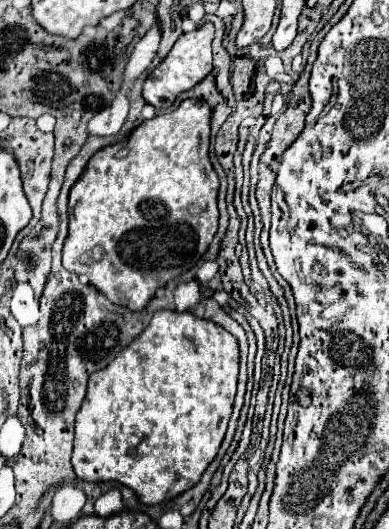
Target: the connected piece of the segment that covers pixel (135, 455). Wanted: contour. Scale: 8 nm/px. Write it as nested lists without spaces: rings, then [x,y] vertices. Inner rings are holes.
[[[158,310],[152,316],[148,328],[136,340],[132,340],[106,368],[94,372],[88,380],[88,394],[82,402],[80,412],[76,414],[76,438],[74,438],[74,454],[72,454],[72,466],[74,466],[76,476],[86,482],[120,482],[120,484],[132,488],[134,494],[138,496],[138,500],[148,506],[160,504],[164,500],[172,500],[172,498],[180,496],[182,492],[190,490],[192,486],[196,486],[200,476],[208,468],[208,464],[216,458],[218,448],[226,434],[228,420],[232,416],[232,406],[234,406],[234,396],[236,396],[236,380],[238,380],[238,358],[240,358],[238,340],[230,332],[226,332],[222,326],[218,326],[210,320],[198,318],[192,312],[178,314],[174,310]]]

